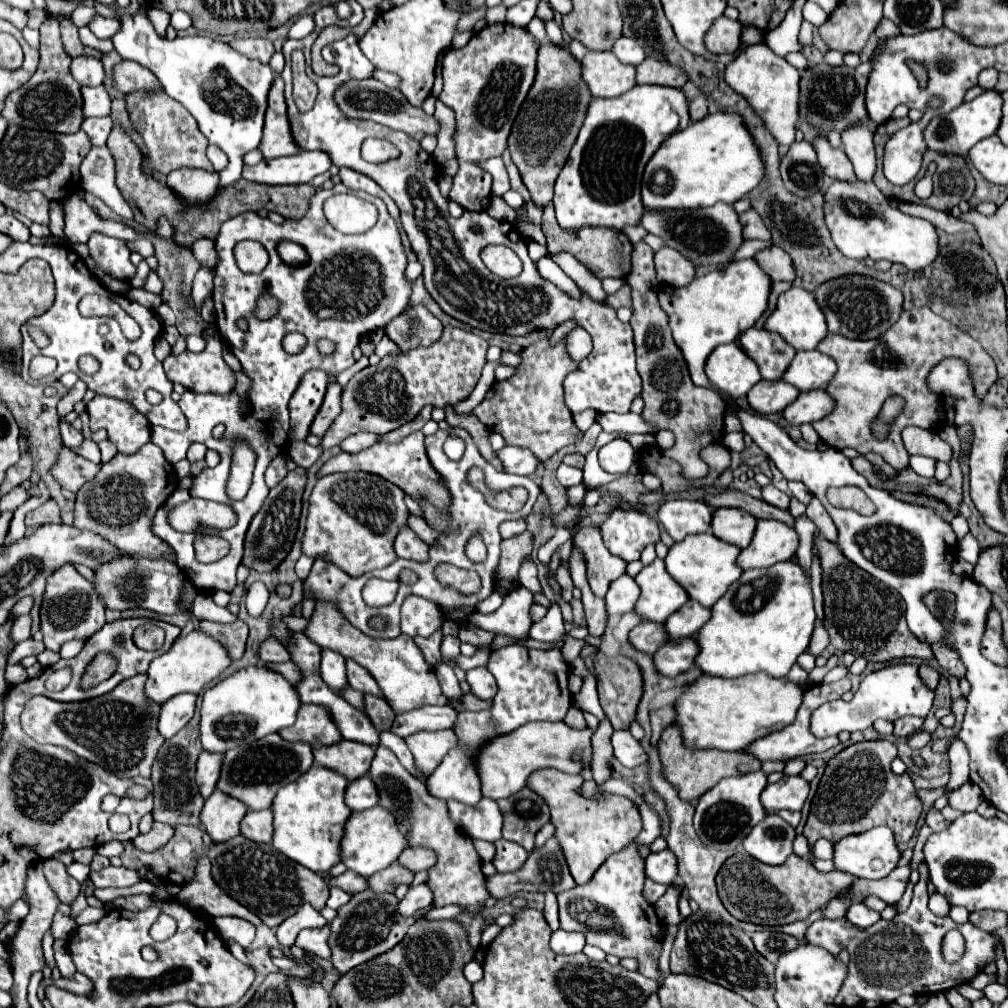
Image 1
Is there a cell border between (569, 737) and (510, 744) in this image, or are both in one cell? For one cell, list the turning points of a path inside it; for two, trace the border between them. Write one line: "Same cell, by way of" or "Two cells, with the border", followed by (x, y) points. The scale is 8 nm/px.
Same cell, by way of (534, 750)

